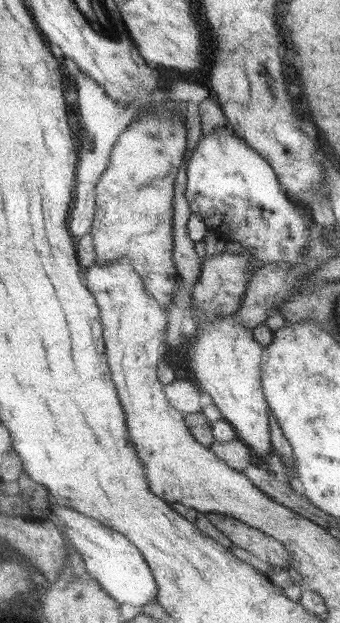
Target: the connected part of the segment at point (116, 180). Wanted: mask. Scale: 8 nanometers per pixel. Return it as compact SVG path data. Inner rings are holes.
M152 109L152 113L142 113L134 123L127 127L126 131L123 131L116 143L111 149L111 156L109 157L109 164L107 165L106 171L97 181L97 192L95 197L96 202L96 213L94 215L94 221L89 229L90 235L92 235L92 241L94 241L94 251L96 251L96 261L98 263L112 263L114 259L118 258L128 258L133 268L141 275L143 282L145 283L146 289L157 299L164 307L165 310L169 310L172 307L173 294L177 291L179 285L176 283L176 279L179 276L177 269L175 268L175 263L172 259L173 250L173 197L174 197L174 185L176 175L178 171L183 166L184 155L186 155L186 122L182 119L176 119L172 113L162 113L158 109Z

